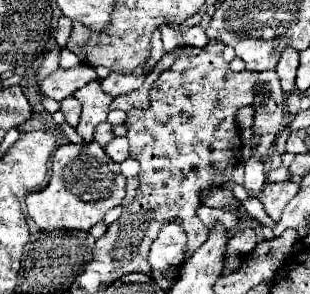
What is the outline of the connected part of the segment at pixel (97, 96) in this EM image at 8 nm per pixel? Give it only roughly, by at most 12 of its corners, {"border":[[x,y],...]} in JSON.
{"border":[[100,80],[76,90],[82,116],[76,132],[84,144],[94,128],[106,122],[112,96],[100,90]]}

